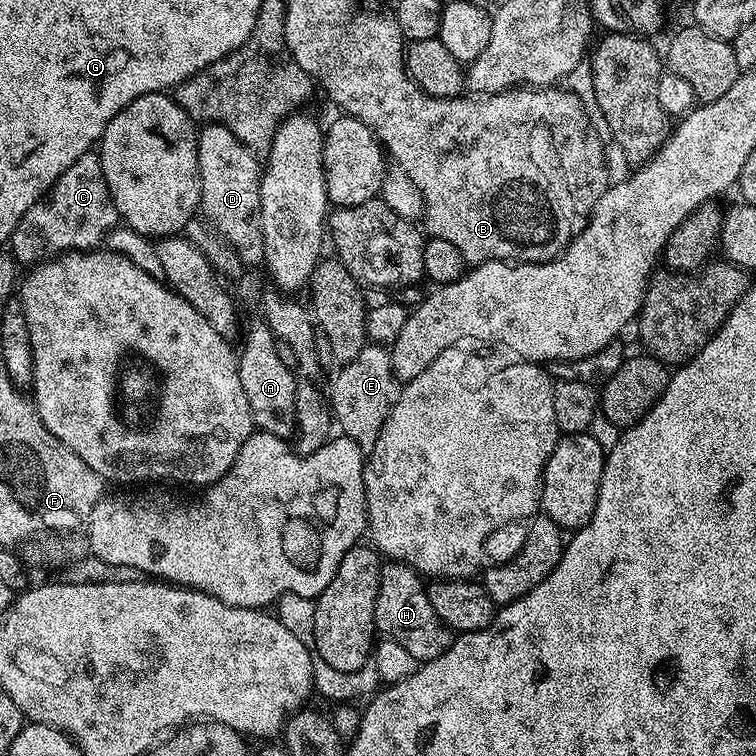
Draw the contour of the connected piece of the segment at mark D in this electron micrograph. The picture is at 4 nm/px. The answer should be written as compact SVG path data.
M205 123L199 129L198 170L200 208L209 224L234 246L246 266L264 264L264 235L260 217L260 178L262 164L253 152L225 124Z

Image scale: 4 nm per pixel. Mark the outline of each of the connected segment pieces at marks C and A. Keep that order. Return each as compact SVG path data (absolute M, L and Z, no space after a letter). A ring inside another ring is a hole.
M95 151L82 154L70 170L66 170L37 204L30 206L12 232L10 251L17 265L43 264L66 252L90 252L99 249L108 231L117 227L116 207L108 193L99 155Z
M256 318L256 321L245 330L244 336L244 345L238 348L238 363L242 390L246 390L246 402L250 402L253 425L261 432L269 432L281 438L295 437L297 433L295 412L295 394L298 391L297 373L289 364L282 362L282 358L278 358L276 336L263 319Z

